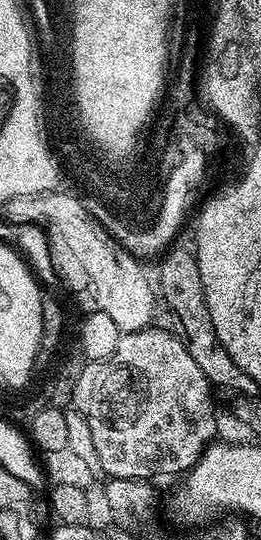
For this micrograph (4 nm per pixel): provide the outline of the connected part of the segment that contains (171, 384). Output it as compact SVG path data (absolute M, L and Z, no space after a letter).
M148 327L145 329L133 331L132 333L124 333L117 339L117 348L113 351L113 355L109 355L100 361L87 361L82 366L79 377L76 379L73 388L70 390L73 400L73 408L79 412L81 419L85 419L85 423L89 423L89 431L93 435L93 447L97 447L97 459L99 460L99 469L107 472L108 478L116 481L138 481L140 479L156 479L155 477L163 477L166 473L186 474L201 459L201 455L207 450L208 445L216 440L215 436L215 418L217 407L211 402L211 393L213 394L213 386L208 381L207 376L201 371L201 367L197 367L197 363L193 359L193 355L189 355L187 344L183 342L182 336L176 335L170 328L155 329L156 327Z

